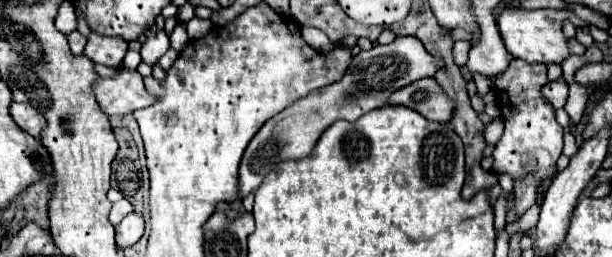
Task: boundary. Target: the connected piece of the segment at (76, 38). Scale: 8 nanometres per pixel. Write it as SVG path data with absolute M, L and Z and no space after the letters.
M73 31L71 35L67 35L67 39L69 39L71 51L73 51L75 55L81 55L81 53L83 53L83 47L85 47L85 43L87 43L87 37L83 37L79 31Z

